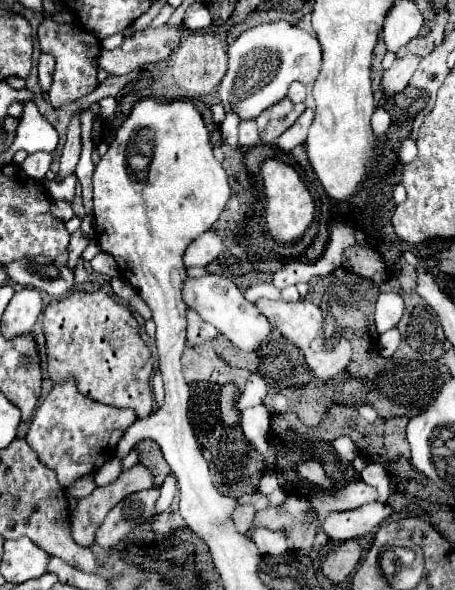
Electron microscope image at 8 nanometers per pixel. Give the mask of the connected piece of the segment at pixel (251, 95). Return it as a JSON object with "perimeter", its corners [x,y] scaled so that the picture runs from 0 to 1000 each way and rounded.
{"perimeter":[[[635,37],[569,41],[534,54],[499,81],[503,115],[477,159],[495,190],[516,190],[530,203],[560,203],[578,186],[631,163],[640,139],[688,142],[705,119],[705,78],[692,58]]]}

